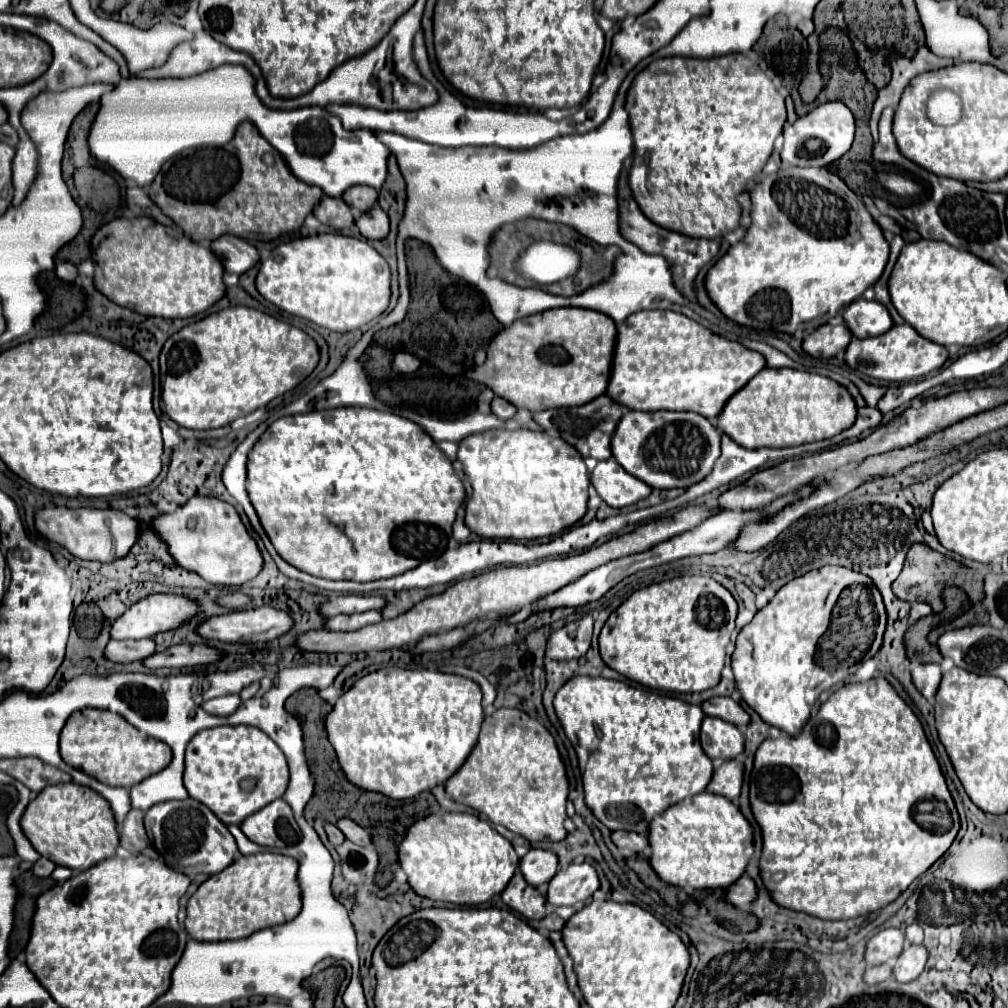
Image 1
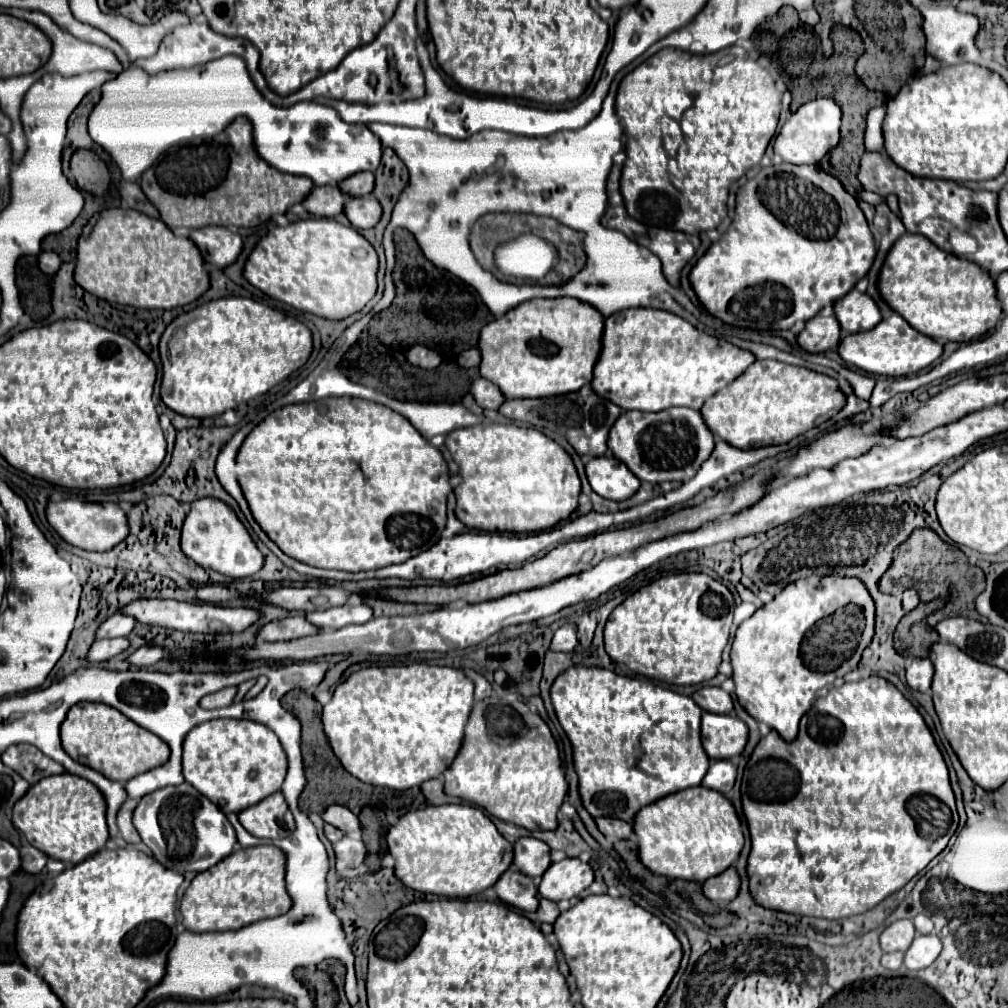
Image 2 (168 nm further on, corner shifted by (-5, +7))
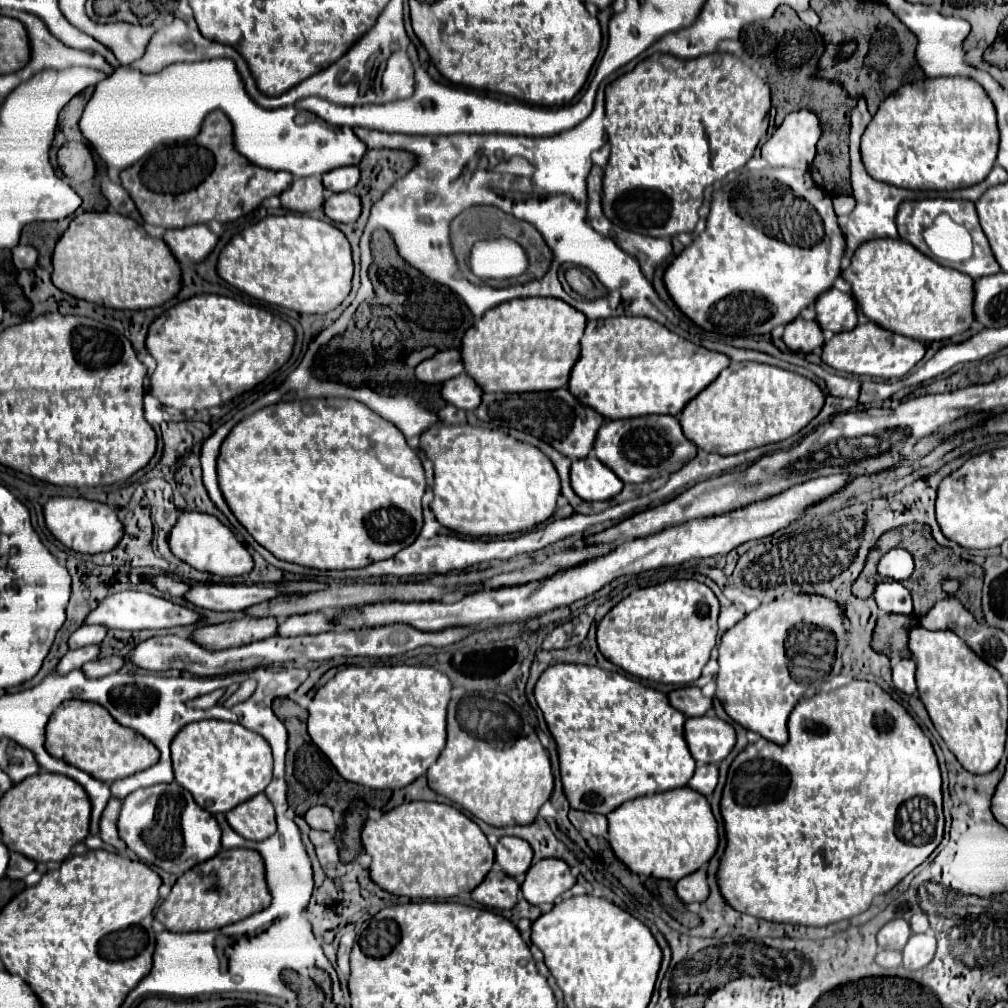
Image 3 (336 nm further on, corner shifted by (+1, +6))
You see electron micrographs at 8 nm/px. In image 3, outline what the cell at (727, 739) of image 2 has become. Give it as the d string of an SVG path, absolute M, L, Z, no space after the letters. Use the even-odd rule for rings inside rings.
M716 716L686 718L684 740L696 762L720 764L736 744L732 724Z

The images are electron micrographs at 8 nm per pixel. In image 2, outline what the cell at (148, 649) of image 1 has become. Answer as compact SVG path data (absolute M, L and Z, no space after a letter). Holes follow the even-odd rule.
M128 637L94 641L94 645L90 649L90 655L88 655L88 661L104 661L104 659L110 659L114 655L120 655L128 647L130 647L130 639Z

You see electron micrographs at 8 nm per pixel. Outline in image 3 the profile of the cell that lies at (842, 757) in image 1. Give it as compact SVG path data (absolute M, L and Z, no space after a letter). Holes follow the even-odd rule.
M854 680L848 686L830 692L818 692L812 698L800 700L790 716L790 740L784 746L776 746L770 740L760 738L756 744L748 744L732 762L732 778L726 780L720 814L726 832L726 850L720 858L716 872L716 884L726 900L740 914L750 914L770 922L802 924L802 926L828 926L868 910L872 900L880 894L890 892L906 874L920 866L940 844L944 816L942 816L942 790L940 790L940 768L936 762L934 748L924 736L914 718L878 684Z

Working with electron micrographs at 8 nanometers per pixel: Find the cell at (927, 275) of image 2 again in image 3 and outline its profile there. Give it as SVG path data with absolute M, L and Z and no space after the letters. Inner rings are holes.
M904 240L864 242L856 248L850 268L842 270L842 278L852 286L860 312L894 334L920 342L940 342L960 336L974 322L974 280L958 270L940 266Z

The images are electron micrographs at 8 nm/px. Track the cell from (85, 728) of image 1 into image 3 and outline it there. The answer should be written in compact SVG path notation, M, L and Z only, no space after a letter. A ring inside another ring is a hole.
M66 700L52 712L46 726L44 746L50 756L64 760L66 764L76 766L106 784L142 772L154 766L160 758L156 746L150 744L150 740L146 740L142 734L120 726L100 704L82 700Z

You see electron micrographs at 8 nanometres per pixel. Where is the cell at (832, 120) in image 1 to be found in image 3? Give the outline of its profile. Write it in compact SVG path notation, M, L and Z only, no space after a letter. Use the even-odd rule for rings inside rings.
M806 108L792 112L762 146L762 158L772 168L808 170L816 156L820 134L822 126L814 112Z

